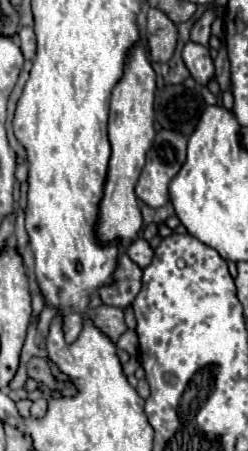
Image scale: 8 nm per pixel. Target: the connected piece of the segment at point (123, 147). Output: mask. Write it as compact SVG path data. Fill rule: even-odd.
M141 36L139 42L127 52L125 72L117 86L113 88L111 96L111 112L109 112L109 142L111 142L111 160L109 160L109 174L105 182L105 196L101 200L99 210L99 228L97 236L101 242L111 242L115 238L121 240L121 248L127 248L139 234L143 218L135 196L135 184L139 174L145 166L145 158L149 148L153 146L153 98L155 98L155 72L147 58L147 44Z

